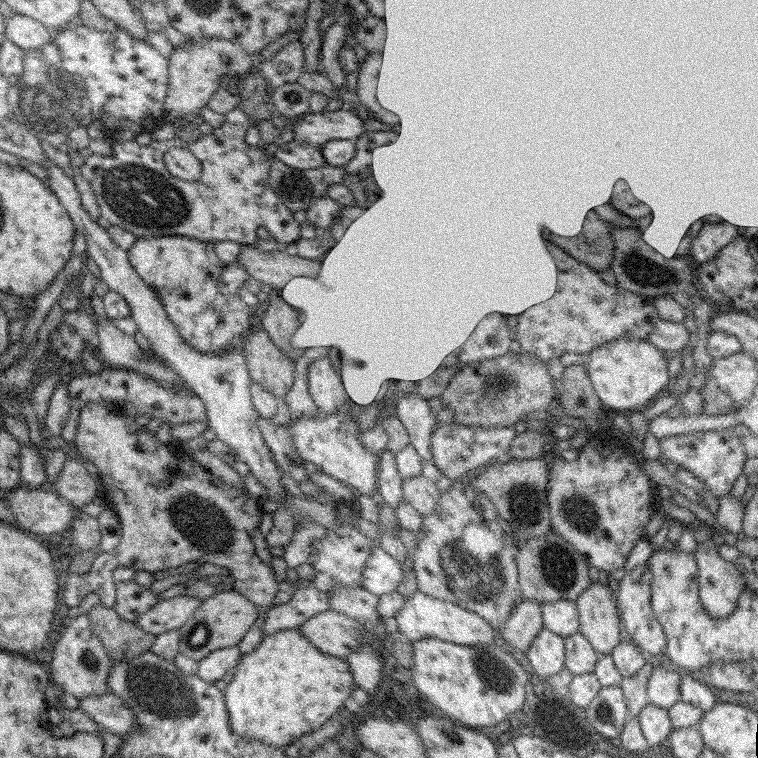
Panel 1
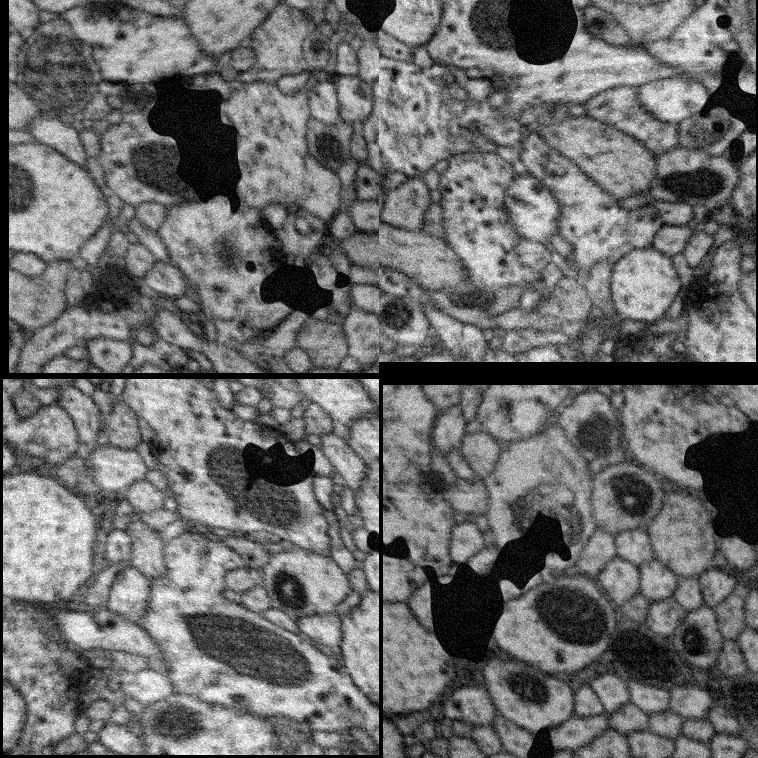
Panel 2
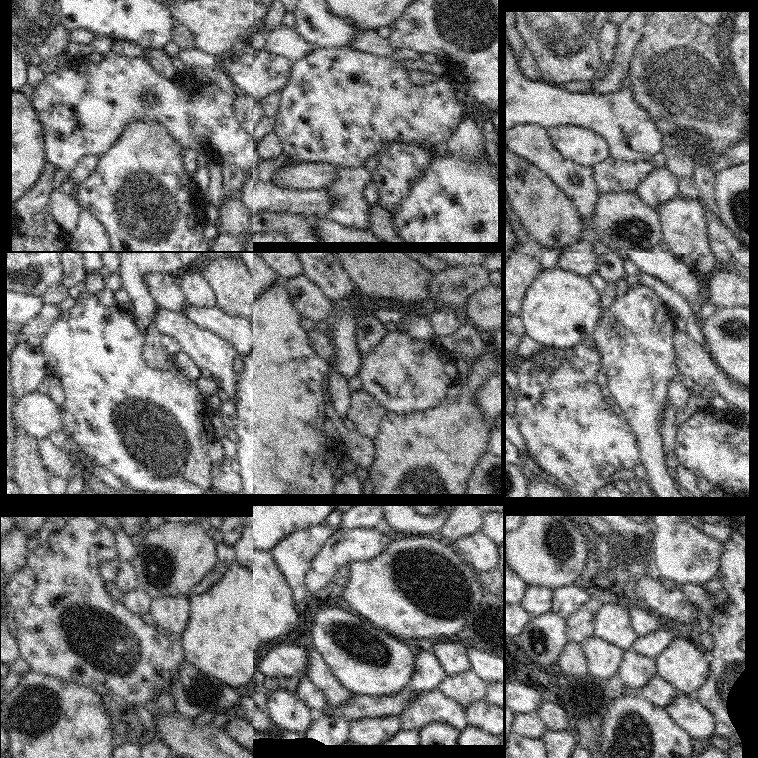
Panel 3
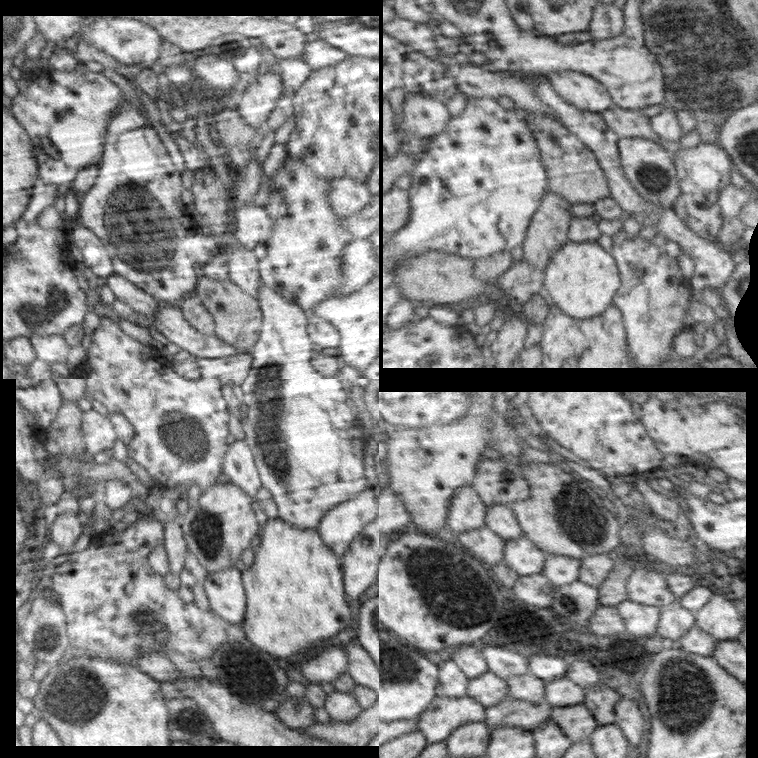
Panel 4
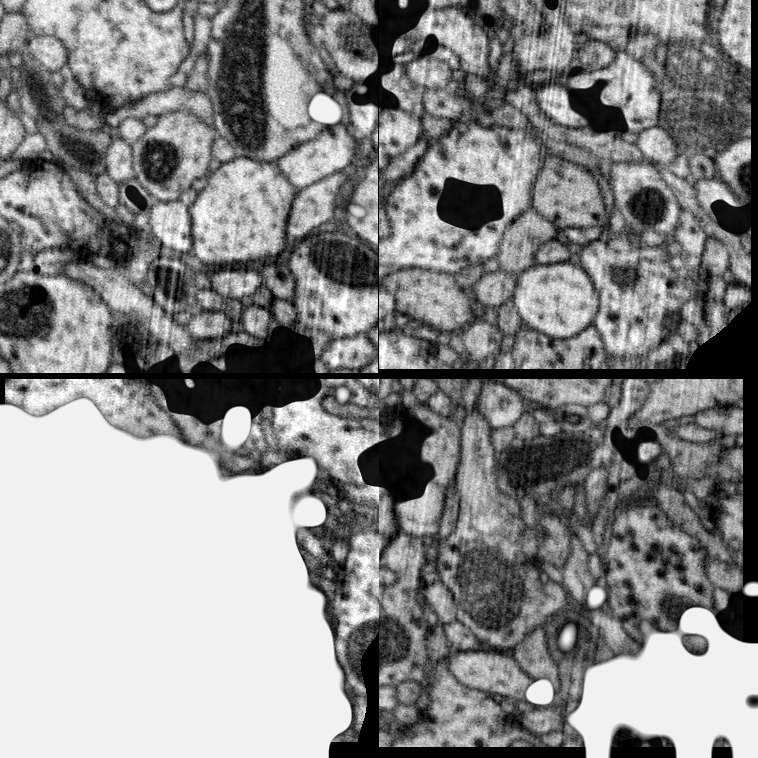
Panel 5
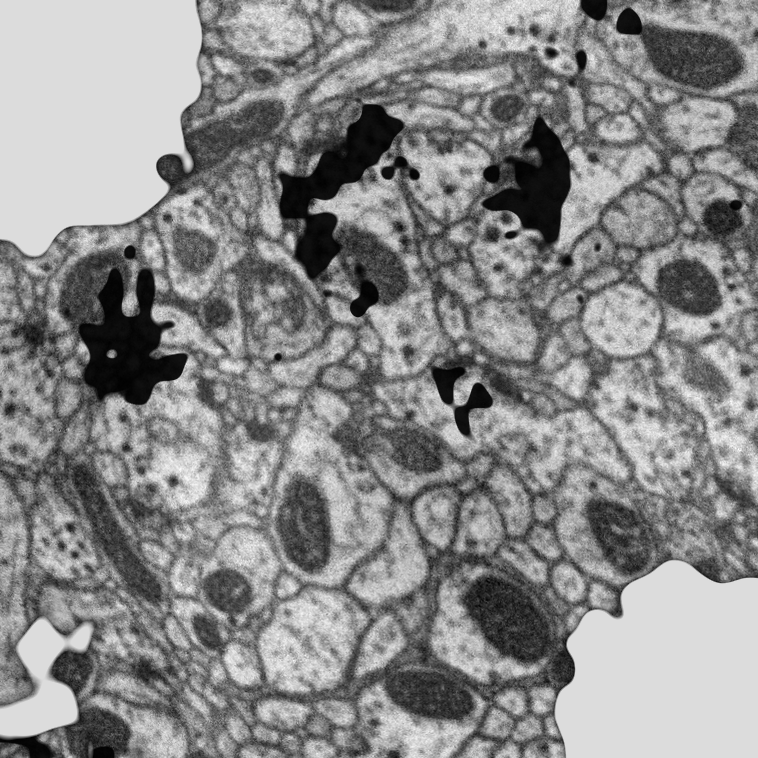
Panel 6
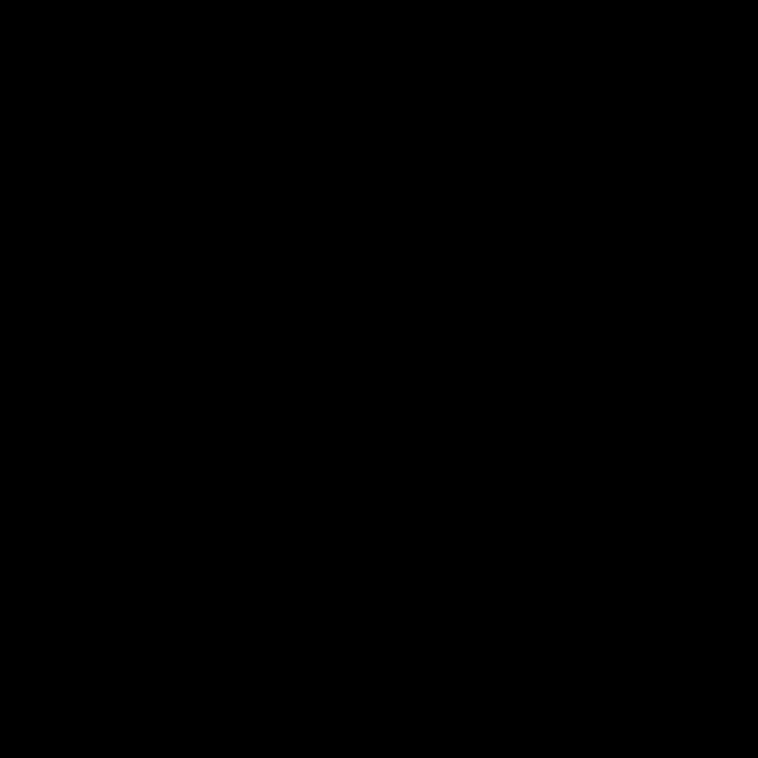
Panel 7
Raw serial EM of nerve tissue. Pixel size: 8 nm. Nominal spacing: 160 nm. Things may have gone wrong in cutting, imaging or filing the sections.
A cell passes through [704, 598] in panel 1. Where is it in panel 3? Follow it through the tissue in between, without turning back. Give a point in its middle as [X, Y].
[635, 339]

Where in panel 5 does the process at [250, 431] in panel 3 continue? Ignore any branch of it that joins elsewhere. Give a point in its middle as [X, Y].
[270, 91]

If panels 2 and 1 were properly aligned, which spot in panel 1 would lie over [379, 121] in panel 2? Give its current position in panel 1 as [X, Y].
[369, 182]

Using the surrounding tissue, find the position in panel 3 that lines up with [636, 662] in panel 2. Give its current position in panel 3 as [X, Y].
[490, 638]

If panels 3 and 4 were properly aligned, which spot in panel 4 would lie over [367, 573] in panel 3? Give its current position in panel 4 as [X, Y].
[385, 587]

